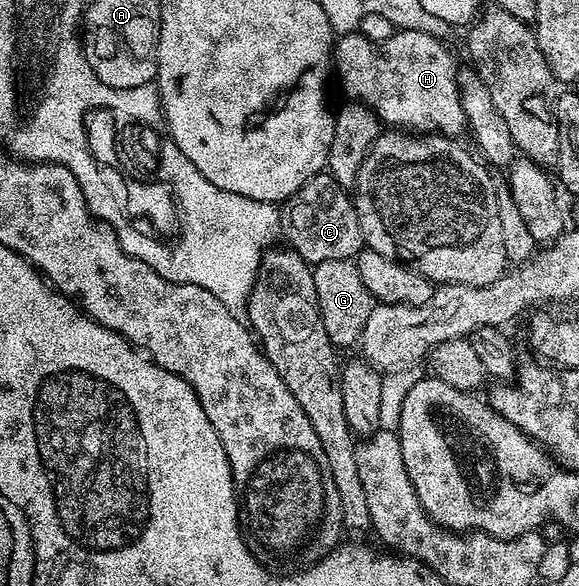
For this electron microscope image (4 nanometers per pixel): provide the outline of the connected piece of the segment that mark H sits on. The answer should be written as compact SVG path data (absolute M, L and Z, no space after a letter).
M403 28L395 31L394 35L388 37L384 42L377 44L372 42L368 38L364 38L361 32L355 30L339 35L336 43L332 48L332 68L336 73L336 80L342 83L342 88L347 92L351 101L357 102L362 105L363 108L370 109L375 116L378 117L379 121L386 126L402 126L398 124L411 124L411 129L417 130L422 134L441 134L451 138L461 137L461 132L465 133L468 128L467 117L462 109L462 94L460 91L460 81L458 78L458 70L460 67L459 61L454 61L454 56L445 48L443 41L439 37L432 35L430 32L421 32L420 30L408 30Z

